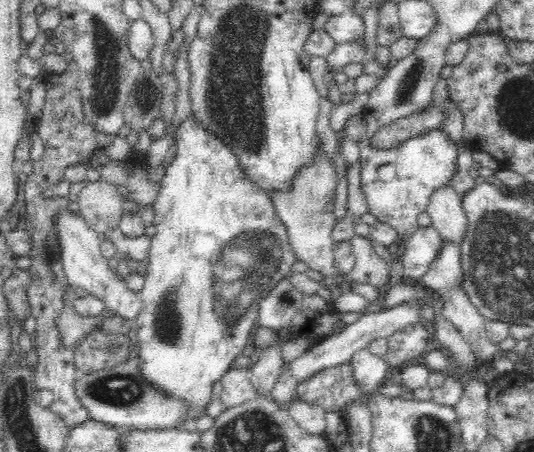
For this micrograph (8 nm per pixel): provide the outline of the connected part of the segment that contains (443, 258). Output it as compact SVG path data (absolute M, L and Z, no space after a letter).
M444 240L440 256L434 260L430 270L422 276L420 284L431 289L436 297L444 300L442 315L448 317L460 329L460 333L470 342L472 351L482 365L489 365L494 358L503 353L502 349L495 342L490 341L488 337L485 327L487 318L480 313L480 309L472 303L472 299L467 296L464 287L462 287L464 284L464 269L462 269L460 247L457 244L450 244Z

